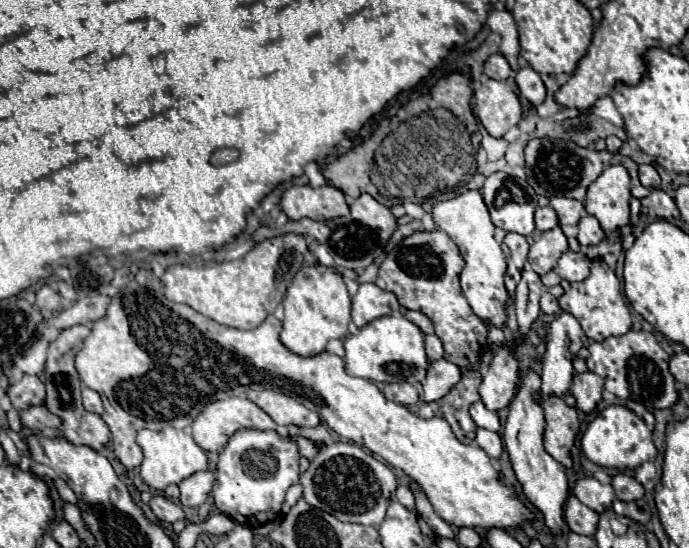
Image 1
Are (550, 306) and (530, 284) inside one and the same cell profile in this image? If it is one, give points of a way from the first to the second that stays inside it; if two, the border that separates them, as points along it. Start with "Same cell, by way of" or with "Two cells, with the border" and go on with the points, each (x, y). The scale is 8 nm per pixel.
Two cells, with the border (542, 313), (540, 310), (539, 301), (540, 296), (542, 296), (543, 294), (543, 291), (546, 290)

